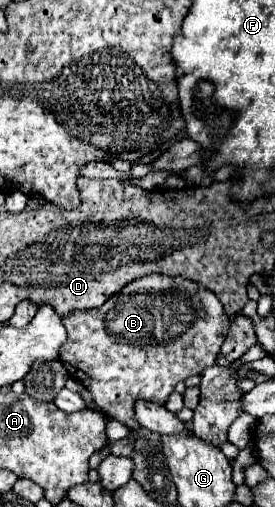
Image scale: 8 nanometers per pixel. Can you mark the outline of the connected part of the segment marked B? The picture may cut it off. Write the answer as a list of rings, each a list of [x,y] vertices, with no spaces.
[[[151,273],[131,281],[97,309],[83,309],[65,315],[63,323],[67,329],[67,341],[61,347],[59,361],[65,365],[69,377],[79,381],[93,395],[93,403],[105,413],[105,417],[121,421],[129,431],[137,431],[141,425],[135,419],[135,401],[145,399],[165,405],[179,381],[191,375],[201,375],[205,367],[213,365],[229,331],[229,321],[231,319],[217,295],[201,283]]]

